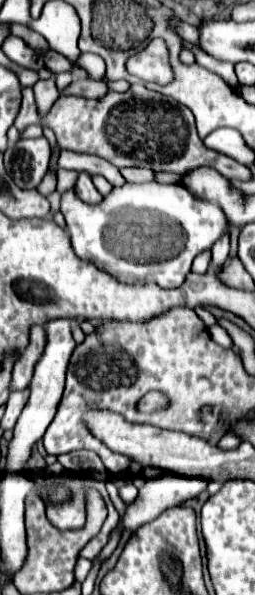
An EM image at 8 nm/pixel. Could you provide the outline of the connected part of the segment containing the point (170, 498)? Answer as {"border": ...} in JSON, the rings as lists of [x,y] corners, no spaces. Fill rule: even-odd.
{"border":[[[173,473],[145,481],[145,485],[139,489],[137,501],[127,505],[127,513],[121,523],[125,529],[135,531],[139,525],[153,521],[165,509],[197,497],[207,485],[209,483],[203,483],[203,479],[183,479]]]}

